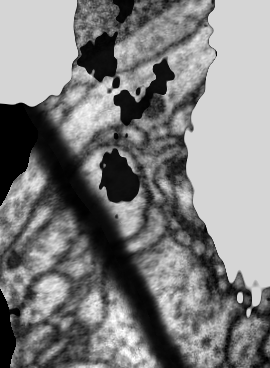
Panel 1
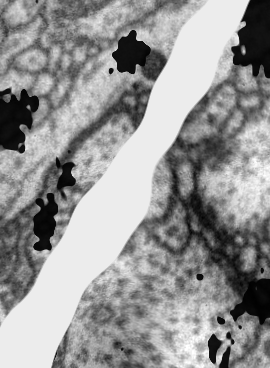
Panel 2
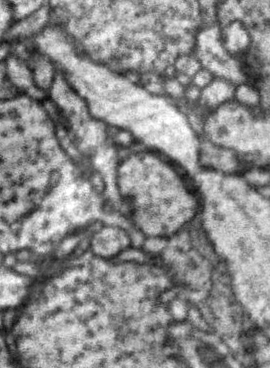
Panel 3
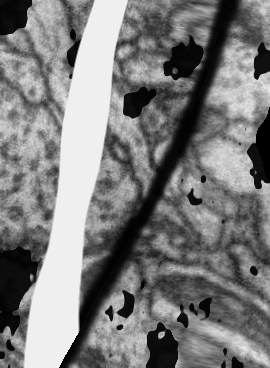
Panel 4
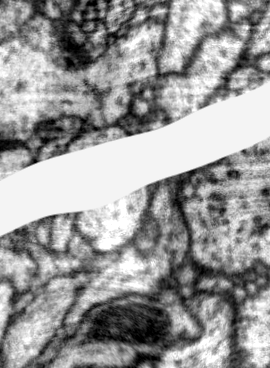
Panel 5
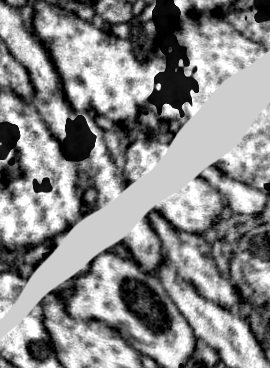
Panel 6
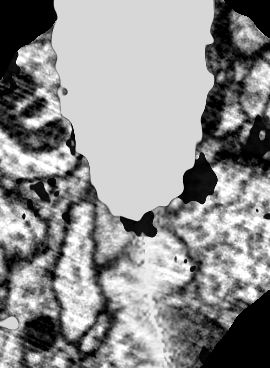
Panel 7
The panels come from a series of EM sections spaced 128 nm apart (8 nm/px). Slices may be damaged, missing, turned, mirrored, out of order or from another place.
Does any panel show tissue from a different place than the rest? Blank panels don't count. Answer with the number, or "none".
none

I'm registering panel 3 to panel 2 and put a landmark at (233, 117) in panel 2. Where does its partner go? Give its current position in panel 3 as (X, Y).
(55, 124)

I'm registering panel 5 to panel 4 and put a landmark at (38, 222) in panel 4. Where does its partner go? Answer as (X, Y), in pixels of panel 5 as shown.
(244, 241)

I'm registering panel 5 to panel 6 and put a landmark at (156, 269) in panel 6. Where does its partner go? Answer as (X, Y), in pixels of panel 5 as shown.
(132, 282)

